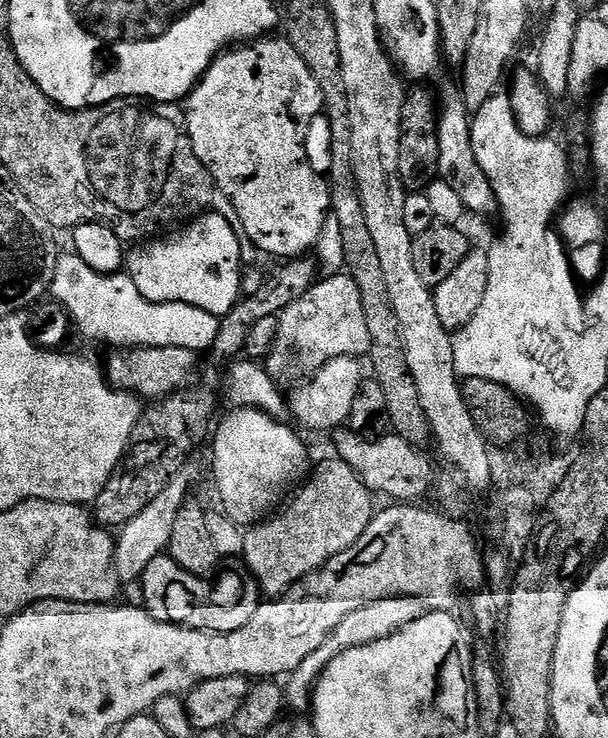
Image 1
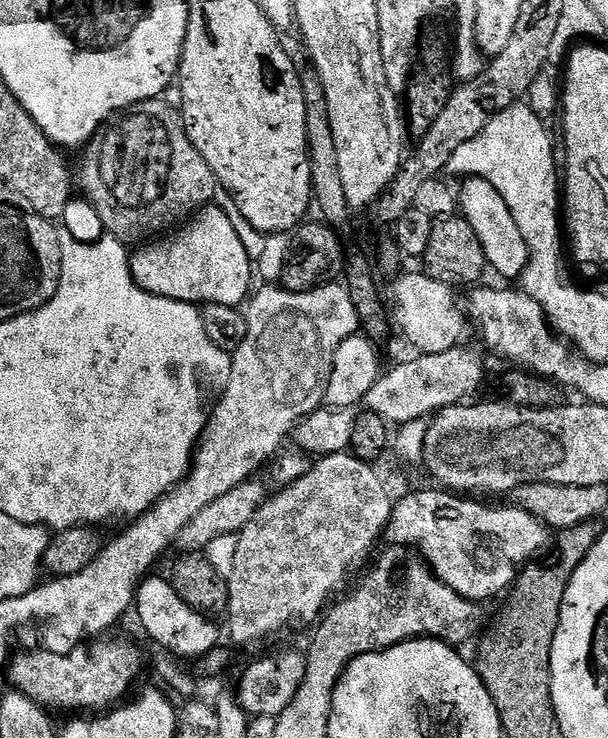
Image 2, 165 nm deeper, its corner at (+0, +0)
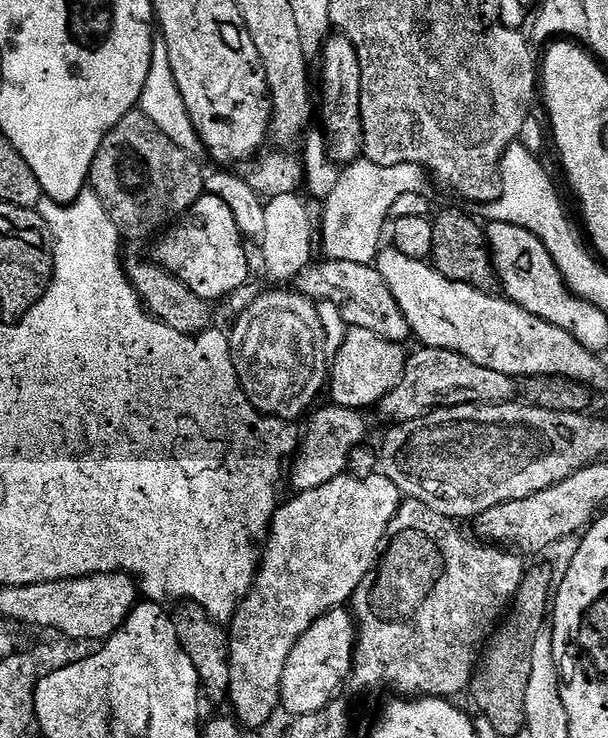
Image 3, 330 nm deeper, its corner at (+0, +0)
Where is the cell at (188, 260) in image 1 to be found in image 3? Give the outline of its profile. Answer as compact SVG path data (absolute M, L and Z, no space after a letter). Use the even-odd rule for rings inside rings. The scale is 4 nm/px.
M207 194L200 196L198 202L194 202L194 206L190 206L188 211L175 221L156 242L155 263L165 268L174 278L178 278L191 292L198 294L198 298L209 302L223 301L232 292L249 283L248 252L244 249L246 240L235 222L233 211L219 197Z

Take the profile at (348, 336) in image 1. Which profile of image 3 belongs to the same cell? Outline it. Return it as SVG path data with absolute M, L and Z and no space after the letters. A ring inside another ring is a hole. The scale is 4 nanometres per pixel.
M264 290L234 322L236 325L230 331L232 359L246 398L265 416L299 421L299 416L303 417L317 403L315 400L320 391L325 391L330 375L327 367L316 368L315 362L308 357L315 354L316 347L319 349L324 339L316 304L296 290Z

